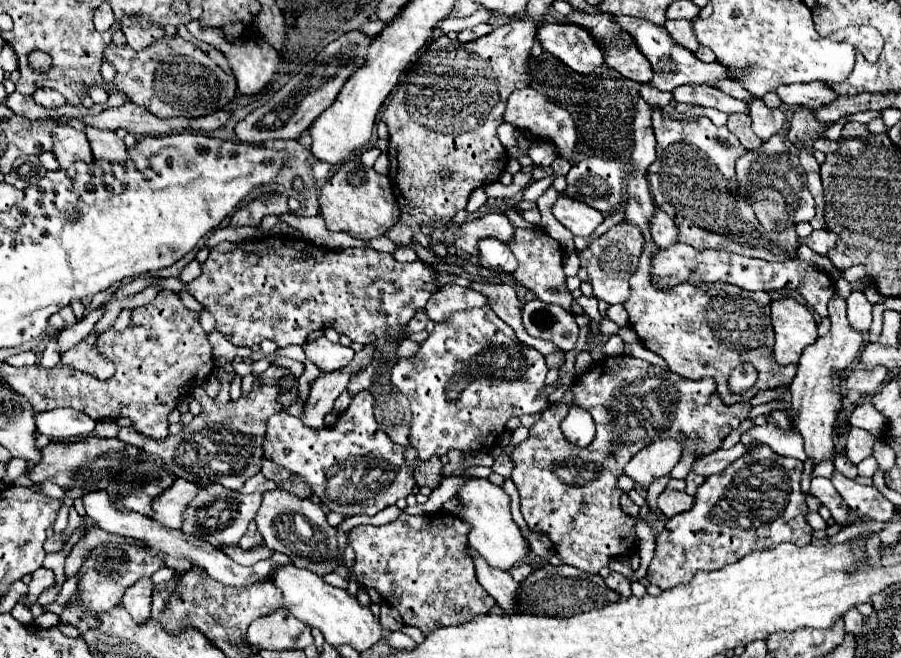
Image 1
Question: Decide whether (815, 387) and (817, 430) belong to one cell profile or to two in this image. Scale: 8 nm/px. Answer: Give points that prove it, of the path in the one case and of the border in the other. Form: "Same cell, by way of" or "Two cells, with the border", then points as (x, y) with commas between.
Same cell, by way of (813, 409)

